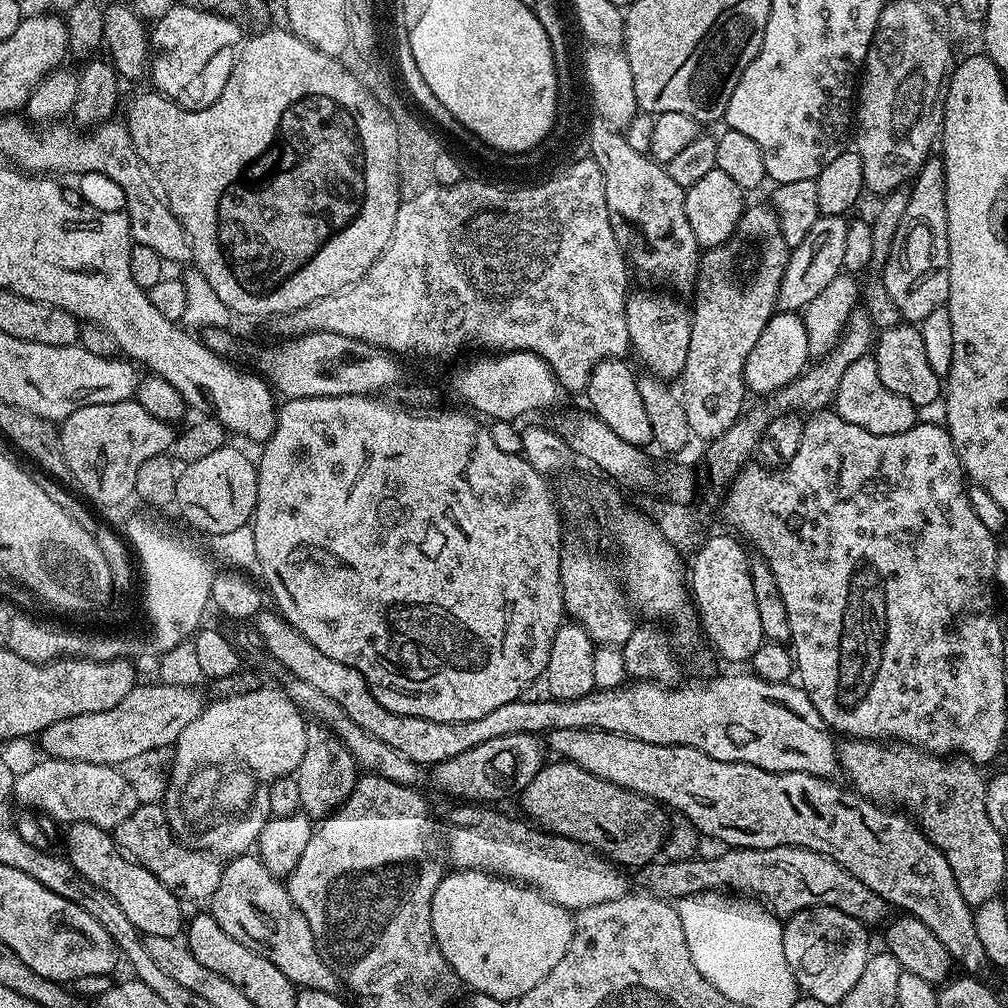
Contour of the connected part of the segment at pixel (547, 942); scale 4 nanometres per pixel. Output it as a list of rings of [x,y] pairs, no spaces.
[[[473,868],[452,870],[440,879],[434,890],[434,898],[430,902],[430,922],[434,930],[434,938],[438,942],[438,950],[442,950],[446,962],[450,962],[450,966],[454,970],[454,974],[460,979],[461,985],[468,987],[469,984],[469,989],[472,992],[481,992],[490,998],[505,1002],[515,1002],[521,1000],[526,994],[530,994],[530,990],[534,990],[534,986],[538,986],[538,982],[542,982],[542,978],[546,978],[546,974],[550,974],[550,970],[554,970],[554,966],[558,966],[558,962],[562,962],[562,954],[566,954],[576,929],[573,913],[567,908],[550,902],[550,898],[543,896],[536,887],[517,884],[516,881],[508,880],[505,876],[495,876],[489,872],[479,872]]]

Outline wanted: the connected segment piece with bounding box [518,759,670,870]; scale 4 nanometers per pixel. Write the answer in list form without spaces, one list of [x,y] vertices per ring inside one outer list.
[[[557,759],[555,763],[545,763],[544,767],[538,770],[538,774],[534,774],[530,786],[526,786],[518,796],[518,801],[520,800],[521,806],[524,807],[523,815],[535,827],[552,832],[555,836],[565,836],[582,842],[600,855],[608,857],[613,864],[623,866],[625,869],[639,870],[645,864],[653,863],[661,855],[664,835],[668,832],[670,823],[669,813],[661,805],[642,794],[626,790],[614,782],[606,782],[582,770],[582,766],[570,760]]]

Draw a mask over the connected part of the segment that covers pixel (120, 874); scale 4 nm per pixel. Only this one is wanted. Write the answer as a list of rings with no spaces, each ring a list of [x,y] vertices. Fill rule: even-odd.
[[[83,820],[66,828],[66,859],[72,863],[74,870],[86,878],[99,892],[110,894],[118,906],[122,906],[126,918],[134,922],[134,926],[145,937],[176,938],[181,935],[186,924],[186,915],[182,909],[182,901],[175,896],[150,870],[135,864],[129,856],[124,855],[116,845],[113,833],[107,828],[100,828],[94,822]]]

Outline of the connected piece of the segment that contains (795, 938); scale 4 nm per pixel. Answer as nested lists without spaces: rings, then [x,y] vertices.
[[[807,908],[787,917],[783,921],[784,949],[786,962],[790,962],[790,970],[796,979],[796,987],[803,995],[813,996],[818,1002],[826,1002],[830,1006],[839,1006],[842,998],[850,994],[854,982],[862,978],[862,970],[866,970],[866,962],[870,955],[868,949],[868,932],[865,925],[859,924],[850,914],[842,914],[842,910],[833,908]]]

